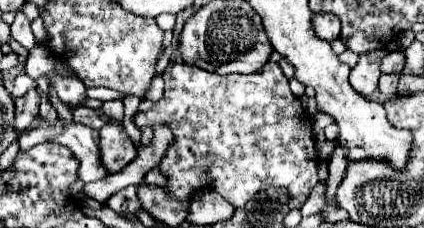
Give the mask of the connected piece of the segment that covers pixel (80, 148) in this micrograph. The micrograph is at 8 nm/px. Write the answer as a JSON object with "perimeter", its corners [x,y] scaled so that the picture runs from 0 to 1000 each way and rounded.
{"perimeter":[[[134,522],[130,539],[116,539],[97,566],[54,575],[45,592],[50,654],[78,645],[83,627],[101,627],[101,618],[125,618],[125,627],[153,636],[172,662],[172,680],[191,715],[191,732],[186,732],[191,794],[210,803],[210,794],[243,785],[252,768],[252,750],[243,750],[243,732],[233,715],[233,654],[229,654],[233,575],[229,566],[215,566],[196,539],[153,548],[149,522]]]}

